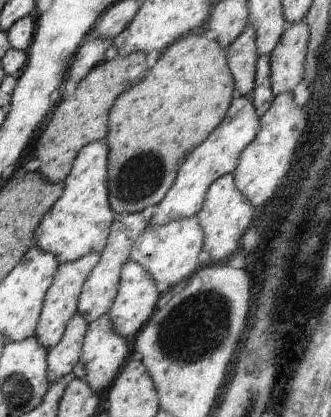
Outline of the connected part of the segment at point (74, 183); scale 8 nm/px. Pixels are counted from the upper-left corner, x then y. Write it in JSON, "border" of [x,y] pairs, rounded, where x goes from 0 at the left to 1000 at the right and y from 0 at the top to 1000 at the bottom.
{"border":[[[320,338],[281,341],[254,353],[193,434],[193,465],[136,513],[112,547],[106,592],[163,612],[184,635],[251,621],[278,607],[308,609],[338,561],[350,516],[329,482],[326,381],[329,350]]]}

